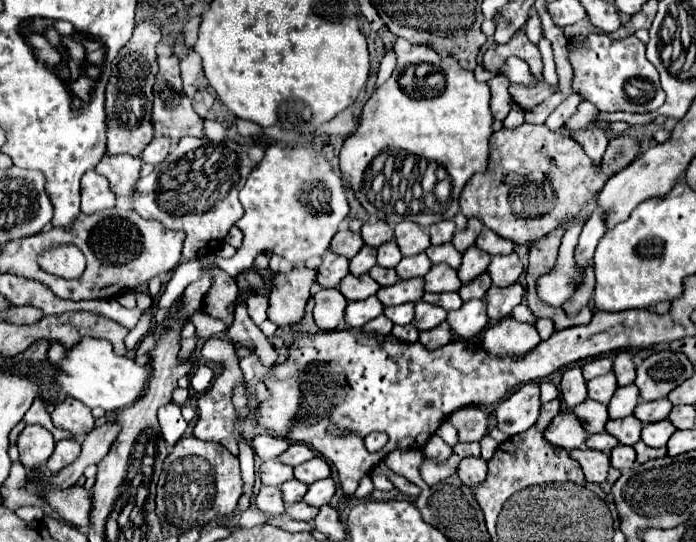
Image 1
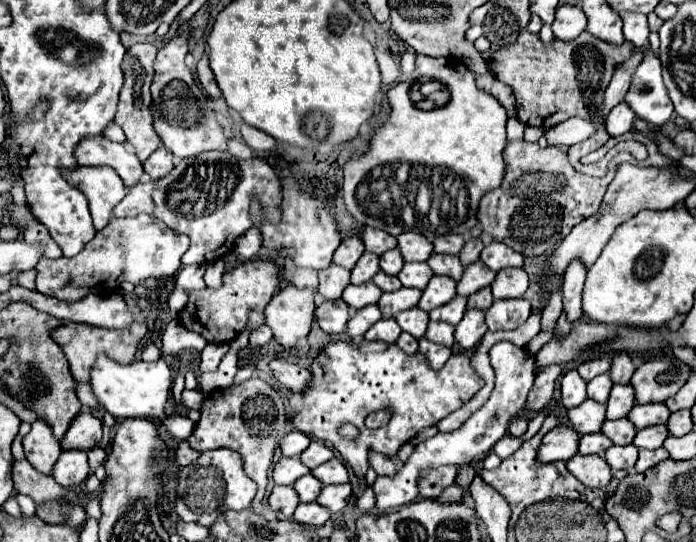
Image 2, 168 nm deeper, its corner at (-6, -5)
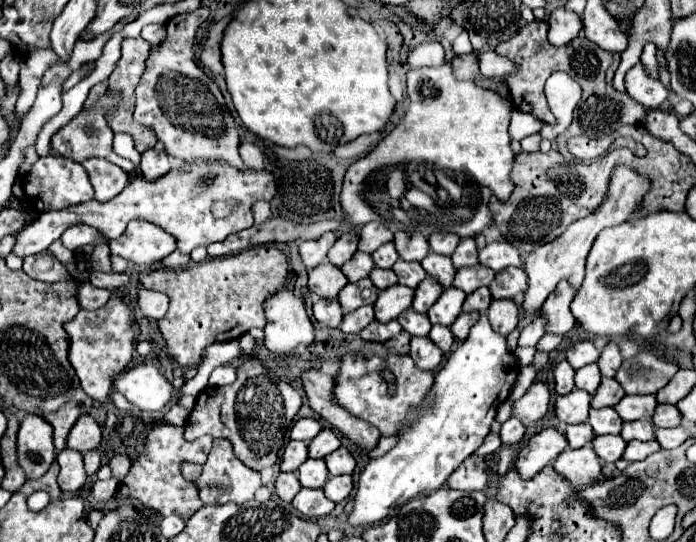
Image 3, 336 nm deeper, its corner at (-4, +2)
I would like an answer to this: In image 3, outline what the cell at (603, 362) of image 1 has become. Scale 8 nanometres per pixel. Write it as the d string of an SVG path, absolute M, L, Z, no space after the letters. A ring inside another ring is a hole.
M577 342L573 348L567 350L567 362L575 370L579 370L585 364L597 362L597 358L599 358L599 350L591 342Z

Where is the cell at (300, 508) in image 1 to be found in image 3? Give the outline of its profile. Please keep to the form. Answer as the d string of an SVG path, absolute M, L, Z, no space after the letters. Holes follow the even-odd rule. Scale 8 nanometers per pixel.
M301 488L297 492L297 496L293 498L293 506L307 518L319 518L319 516L327 516L331 514L331 510L335 508L335 502L331 502L323 490L315 490L315 488Z

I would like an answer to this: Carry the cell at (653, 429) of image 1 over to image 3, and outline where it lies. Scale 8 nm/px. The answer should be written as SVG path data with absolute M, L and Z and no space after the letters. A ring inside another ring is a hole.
M637 420L637 422L623 422L623 428L621 428L621 434L619 434L623 440L643 440L643 442L649 442L655 438L655 428L649 420Z

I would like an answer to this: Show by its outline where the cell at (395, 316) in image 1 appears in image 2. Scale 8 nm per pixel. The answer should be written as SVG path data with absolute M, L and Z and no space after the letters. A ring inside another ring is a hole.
M419 307L407 309L407 311L399 313L395 319L397 319L397 323L401 325L403 331L411 333L417 339L421 339L425 335L425 329L427 329L427 323L429 323L429 315L425 311L421 311Z

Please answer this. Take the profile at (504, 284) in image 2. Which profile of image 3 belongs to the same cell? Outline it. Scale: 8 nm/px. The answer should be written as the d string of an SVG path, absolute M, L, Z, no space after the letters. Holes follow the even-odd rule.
M505 268L489 284L489 292L495 300L501 300L501 298L513 300L517 294L525 290L527 290L527 274L521 268Z

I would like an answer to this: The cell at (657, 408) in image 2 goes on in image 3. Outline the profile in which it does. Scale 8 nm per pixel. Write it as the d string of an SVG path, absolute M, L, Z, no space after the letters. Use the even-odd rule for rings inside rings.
M653 394L647 396L623 396L617 406L613 406L617 414L625 422L633 420L651 420L655 408L657 408L657 398Z

